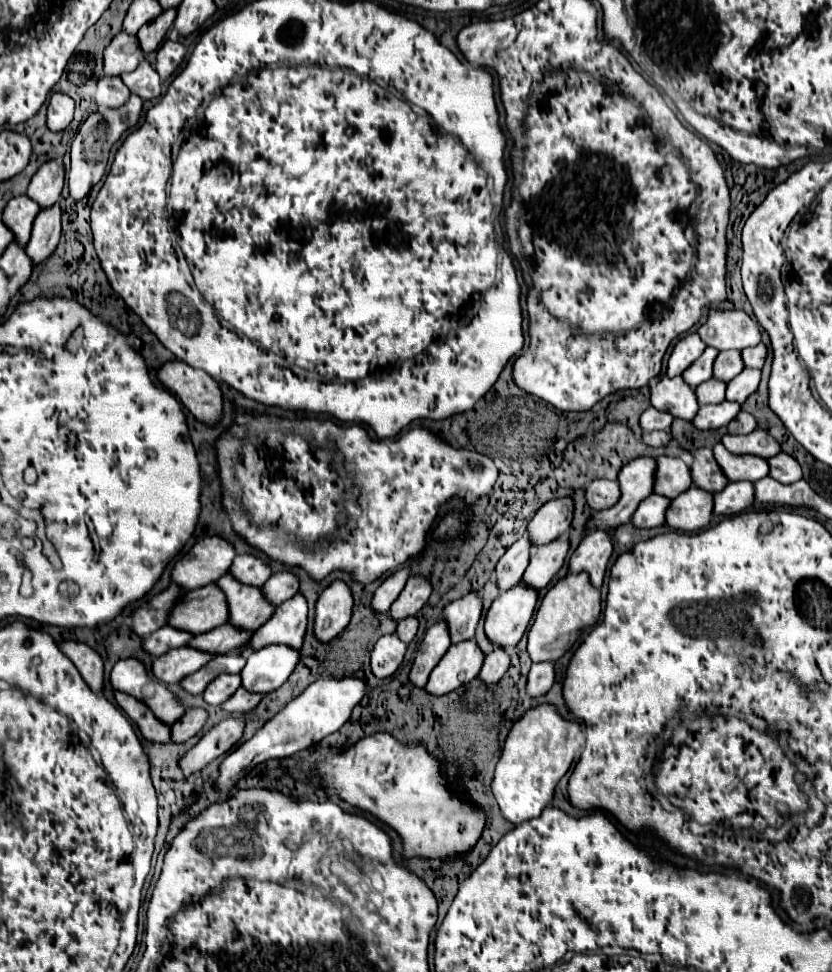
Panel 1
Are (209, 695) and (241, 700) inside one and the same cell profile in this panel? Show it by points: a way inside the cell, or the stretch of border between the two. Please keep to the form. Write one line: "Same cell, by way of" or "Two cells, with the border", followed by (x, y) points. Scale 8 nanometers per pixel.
Two cells, with the border (220, 706), (222, 705), (222, 703), (225, 703), (228, 699), (230, 699), (230, 697), (232, 697), (232, 695), (234, 695), (234, 693), (241, 686)

